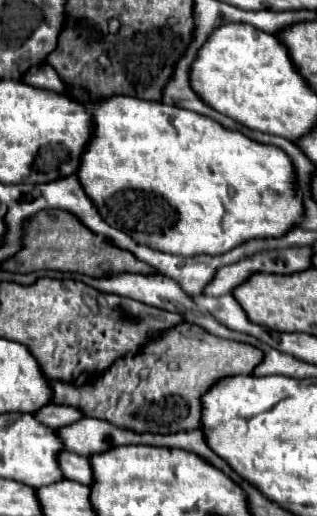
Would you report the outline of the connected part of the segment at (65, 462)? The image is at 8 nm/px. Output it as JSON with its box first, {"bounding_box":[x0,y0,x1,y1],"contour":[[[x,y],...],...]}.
{"bounding_box":[61,452,93,486],"contour":[[[65,452],[61,454],[61,468],[65,470],[65,476],[69,480],[77,480],[87,486],[93,484],[93,468],[89,458],[73,454],[73,452]]]}

